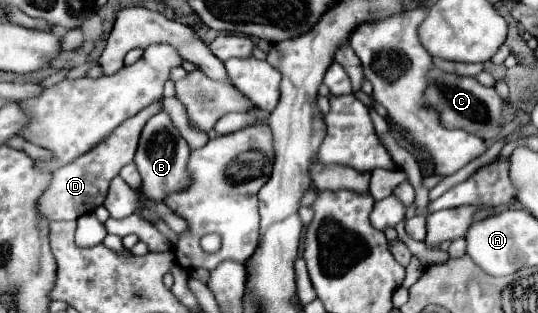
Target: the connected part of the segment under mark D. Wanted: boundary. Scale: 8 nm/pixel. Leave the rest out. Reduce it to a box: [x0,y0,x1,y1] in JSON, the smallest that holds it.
[37,100,161,224]

